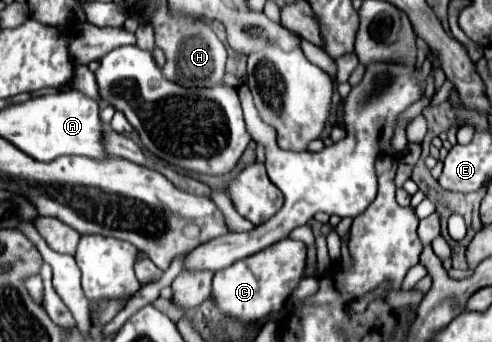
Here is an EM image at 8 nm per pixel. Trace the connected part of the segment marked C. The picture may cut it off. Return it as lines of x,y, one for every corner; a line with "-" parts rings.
283,239
273,243
271,247
249,255
227,269
221,269
213,277
213,299
217,307
225,315
233,315
241,321
257,321
271,315
281,313
283,303
289,299
289,295
297,289
299,281
303,279
305,271
305,257
307,247
303,241
295,239

